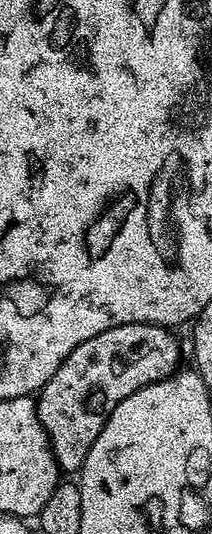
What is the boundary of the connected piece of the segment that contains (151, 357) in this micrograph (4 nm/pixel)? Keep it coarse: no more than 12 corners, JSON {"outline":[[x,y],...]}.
{"outline":[[130,323],[77,345],[37,392],[77,473],[129,393],[175,374],[174,330]]}

